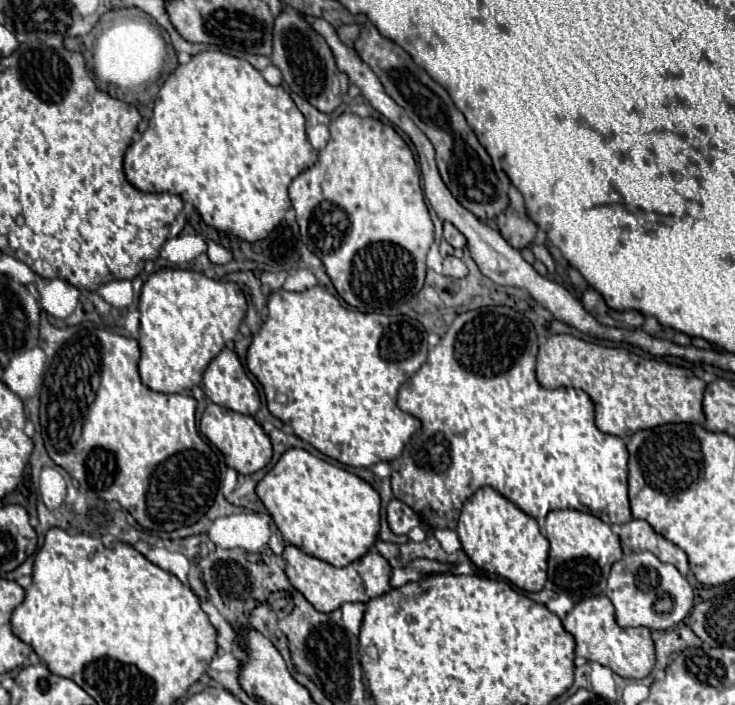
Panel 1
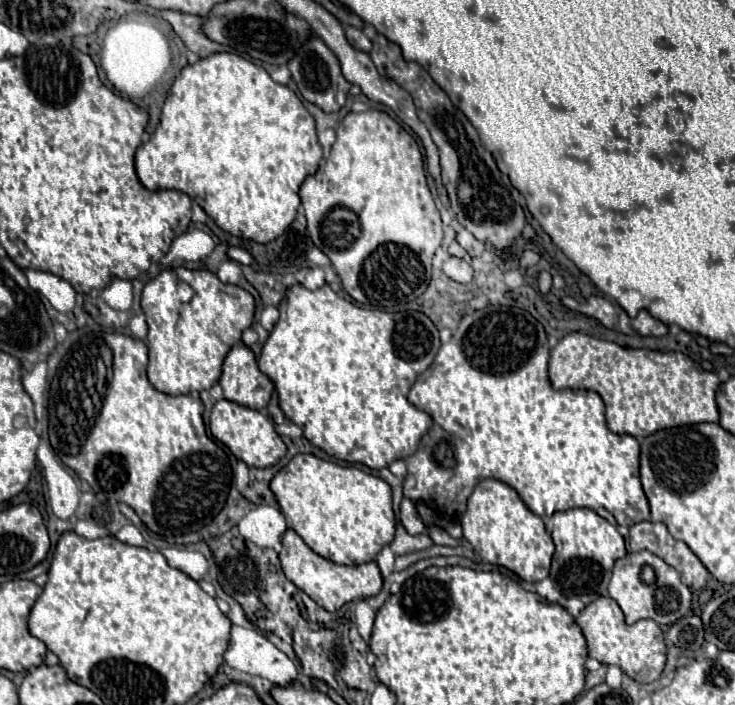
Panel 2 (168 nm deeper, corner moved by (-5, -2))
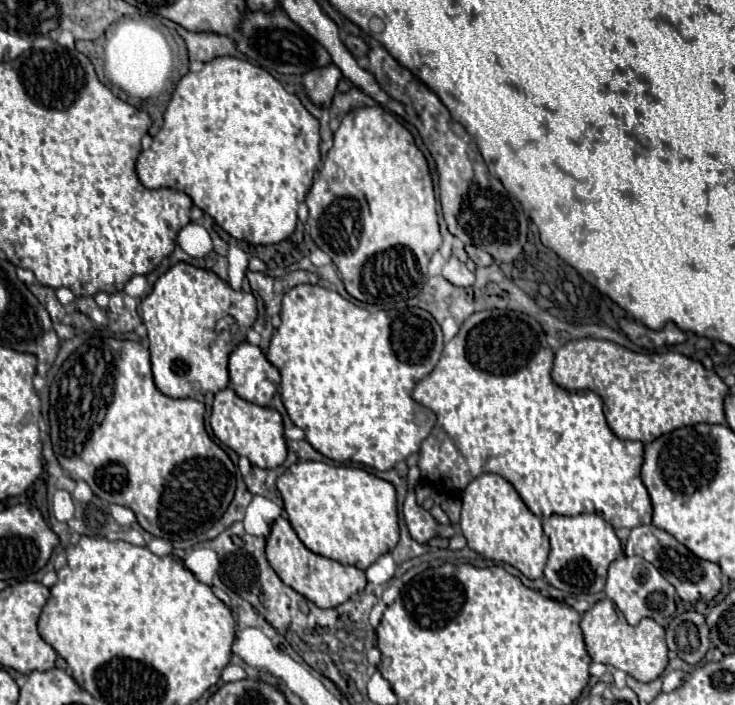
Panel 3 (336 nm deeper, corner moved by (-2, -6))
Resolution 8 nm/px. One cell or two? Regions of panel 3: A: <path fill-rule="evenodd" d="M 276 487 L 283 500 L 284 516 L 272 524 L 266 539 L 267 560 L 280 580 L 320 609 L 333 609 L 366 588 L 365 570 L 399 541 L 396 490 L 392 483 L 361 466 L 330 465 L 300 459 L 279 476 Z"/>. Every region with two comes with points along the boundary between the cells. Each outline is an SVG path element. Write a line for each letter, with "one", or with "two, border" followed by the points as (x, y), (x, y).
A: two, border (284, 515), (297, 537), (310, 550), (344, 565), (355, 565), (364, 571)

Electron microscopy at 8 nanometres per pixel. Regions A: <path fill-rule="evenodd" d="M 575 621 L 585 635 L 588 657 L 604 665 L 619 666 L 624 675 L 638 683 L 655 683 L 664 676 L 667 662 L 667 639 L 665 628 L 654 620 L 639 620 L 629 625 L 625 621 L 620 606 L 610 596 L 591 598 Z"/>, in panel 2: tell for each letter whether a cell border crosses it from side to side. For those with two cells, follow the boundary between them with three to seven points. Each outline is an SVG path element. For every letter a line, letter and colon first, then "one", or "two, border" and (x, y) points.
A: one

